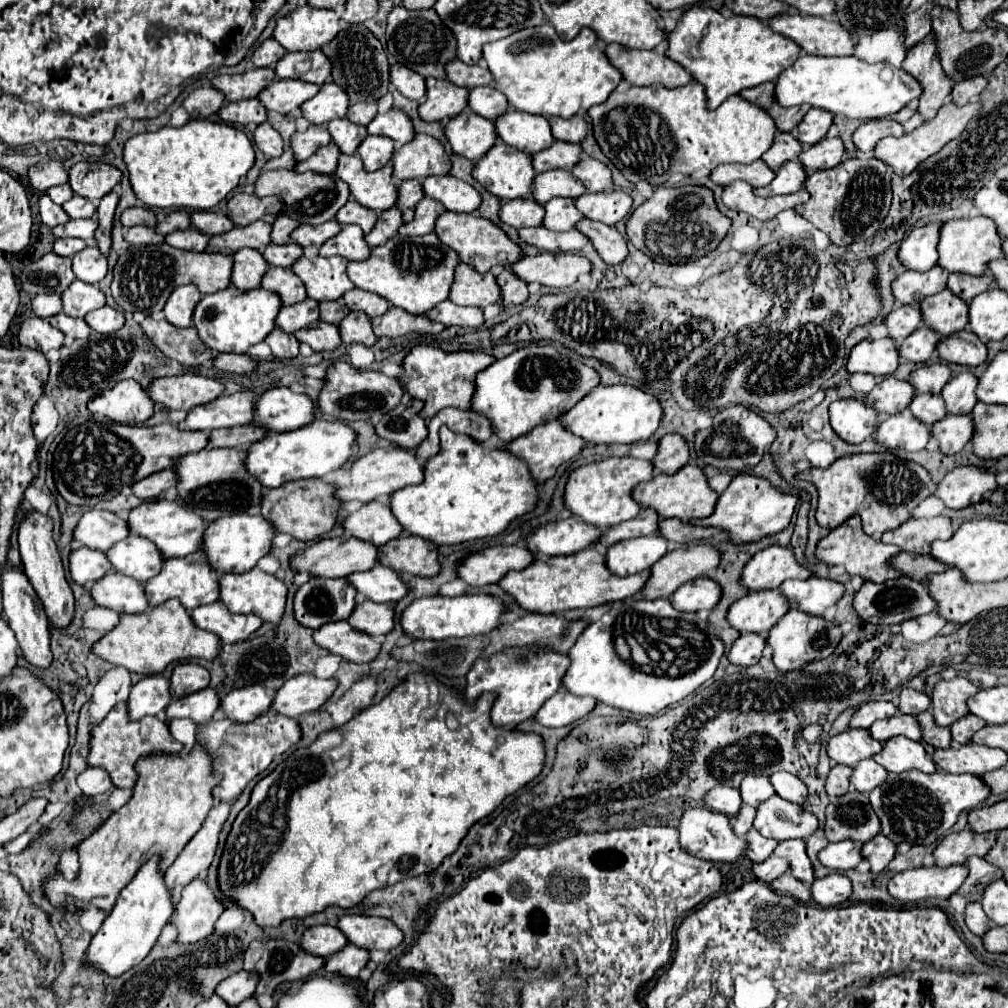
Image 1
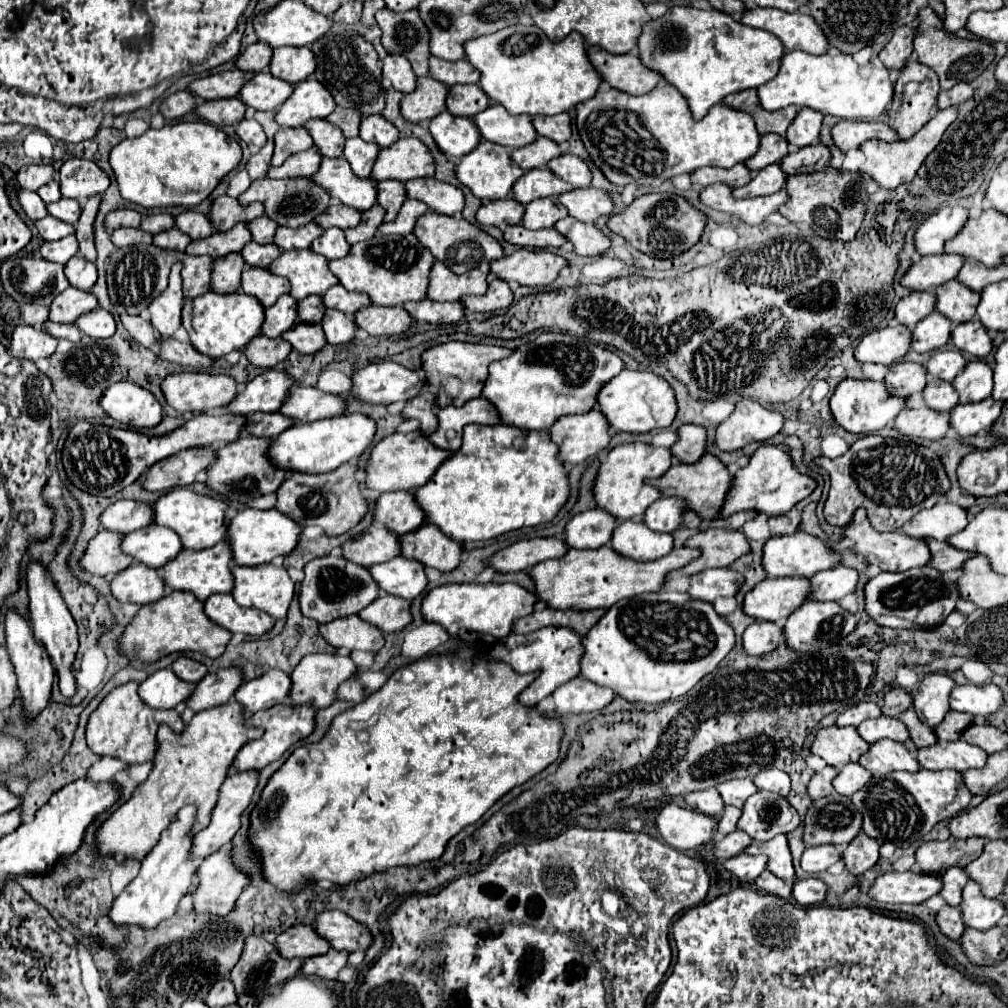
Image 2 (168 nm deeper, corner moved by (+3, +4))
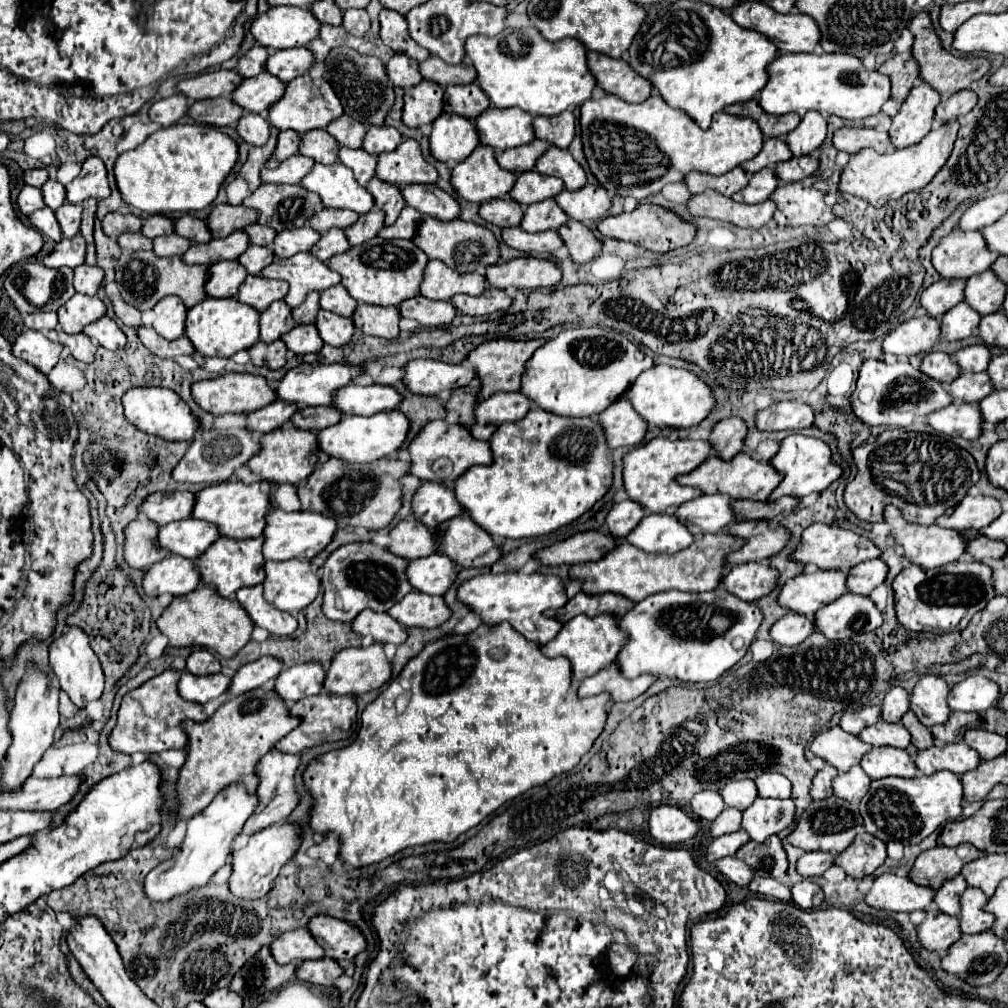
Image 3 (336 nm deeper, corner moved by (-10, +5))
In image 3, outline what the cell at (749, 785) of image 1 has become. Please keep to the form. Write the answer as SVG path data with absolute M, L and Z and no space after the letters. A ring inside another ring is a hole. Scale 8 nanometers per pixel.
M739 780L739 782L729 782L723 790L721 796L727 806L745 810L751 806L751 802L757 798L757 786L753 780Z

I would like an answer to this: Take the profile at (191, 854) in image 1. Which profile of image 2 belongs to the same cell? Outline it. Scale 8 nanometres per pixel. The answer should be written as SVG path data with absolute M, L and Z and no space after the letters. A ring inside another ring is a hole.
M230 771L228 773L226 781L222 783L218 805L212 811L210 825L194 835L194 857L208 857L232 841L232 837L240 829L242 813L252 803L252 795L254 795L254 789L258 785L258 775L260 775L258 771Z

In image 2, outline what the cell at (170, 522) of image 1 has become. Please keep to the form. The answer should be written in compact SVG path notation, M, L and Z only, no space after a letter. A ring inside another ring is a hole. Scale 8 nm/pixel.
M174 489L166 495L162 495L154 503L154 523L162 527L170 527L182 535L182 543L186 549L208 549L214 547L218 541L228 539L228 503L222 499L214 499L208 495L198 495L190 489Z

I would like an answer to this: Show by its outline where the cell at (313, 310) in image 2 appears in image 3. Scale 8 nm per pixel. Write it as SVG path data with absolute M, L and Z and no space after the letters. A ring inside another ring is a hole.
M311 292L307 296L307 300L293 310L293 320L297 324L313 324L315 322L315 312L319 312L319 294Z

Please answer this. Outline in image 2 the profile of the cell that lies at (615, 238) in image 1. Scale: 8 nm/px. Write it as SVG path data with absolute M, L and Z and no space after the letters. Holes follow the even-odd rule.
M564 217L554 225L554 229L560 235L564 235L574 245L574 251L582 257L602 255L610 247L610 239L592 223L582 223L582 221Z

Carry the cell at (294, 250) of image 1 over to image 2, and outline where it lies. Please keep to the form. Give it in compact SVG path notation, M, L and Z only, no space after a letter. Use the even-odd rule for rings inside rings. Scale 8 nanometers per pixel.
M250 241L250 243L244 245L240 255L242 255L242 259L244 259L244 263L248 267L262 267L262 269L266 269L280 255L280 251L278 251L278 247L274 247L274 243L258 245L258 243Z

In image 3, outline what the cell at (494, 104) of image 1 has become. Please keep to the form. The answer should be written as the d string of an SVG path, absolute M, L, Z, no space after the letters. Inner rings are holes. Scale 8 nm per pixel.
M475 82L445 88L445 112L475 120L489 106L491 102L487 102L487 94L483 94L483 90L475 86Z

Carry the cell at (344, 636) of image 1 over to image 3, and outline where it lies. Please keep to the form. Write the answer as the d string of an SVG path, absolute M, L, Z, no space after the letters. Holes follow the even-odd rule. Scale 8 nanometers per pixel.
M363 610L355 616L355 622L349 624L351 630L359 636L371 636L373 642L381 644L401 644L405 642L407 634L405 628L401 628L399 622L395 622L389 614L379 614L373 610Z

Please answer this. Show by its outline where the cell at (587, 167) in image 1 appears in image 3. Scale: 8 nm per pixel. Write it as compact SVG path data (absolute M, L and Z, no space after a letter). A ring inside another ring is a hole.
M551 146L547 154L537 160L535 170L547 176L559 176L565 182L567 190L579 190L587 184L587 174L581 164L573 160L569 150L559 150L557 146Z

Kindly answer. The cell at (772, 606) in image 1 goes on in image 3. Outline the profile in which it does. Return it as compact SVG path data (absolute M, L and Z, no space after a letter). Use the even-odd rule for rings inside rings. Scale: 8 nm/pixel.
M835 570L803 572L785 582L777 602L791 612L813 618L813 614L821 606L837 600L841 594L845 594L845 590L847 588L843 572Z

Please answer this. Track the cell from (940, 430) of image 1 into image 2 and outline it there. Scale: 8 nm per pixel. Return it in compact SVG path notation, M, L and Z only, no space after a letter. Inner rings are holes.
M992 397L978 401L978 403L958 403L958 407L954 407L954 411L950 411L952 415L952 427L962 435L962 437L970 437L976 435L984 429L988 429L1002 411L1004 401L996 401Z

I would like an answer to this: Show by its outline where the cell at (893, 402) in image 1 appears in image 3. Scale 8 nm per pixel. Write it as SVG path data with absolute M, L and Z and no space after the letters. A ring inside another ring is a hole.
M943 352L925 354L919 370L923 370L923 374L927 374L929 378L935 378L937 382L943 382L943 384L949 384L959 376L959 366L955 364L955 360L949 354L943 354Z

